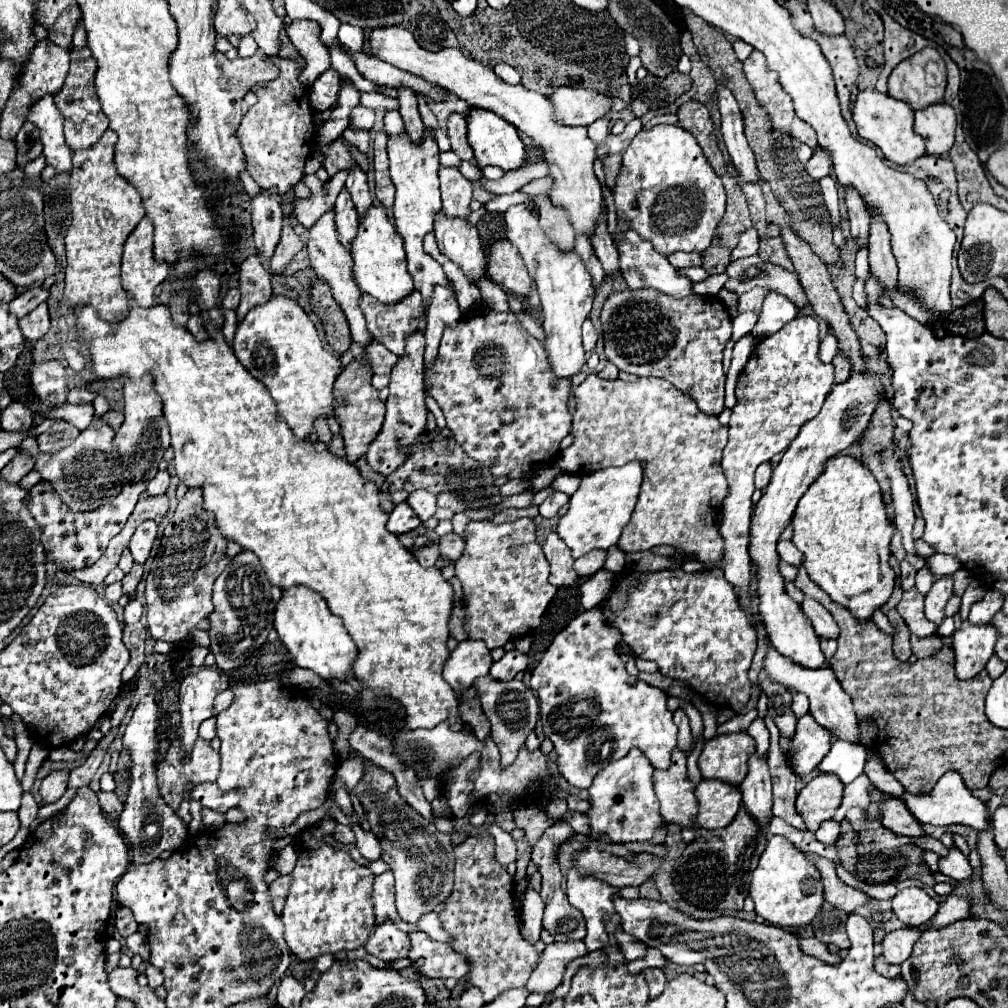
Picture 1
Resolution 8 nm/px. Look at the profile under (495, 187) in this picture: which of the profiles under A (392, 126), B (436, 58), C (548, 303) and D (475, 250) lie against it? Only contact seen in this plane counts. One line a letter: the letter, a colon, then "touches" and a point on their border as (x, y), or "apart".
A: apart
B: touches (547, 167)
C: apart
D: apart

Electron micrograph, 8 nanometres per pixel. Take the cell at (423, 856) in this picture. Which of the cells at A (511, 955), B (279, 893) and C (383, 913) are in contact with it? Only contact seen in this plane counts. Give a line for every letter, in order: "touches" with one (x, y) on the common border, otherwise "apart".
A: touches (453, 873)
B: apart
C: touches (394, 901)

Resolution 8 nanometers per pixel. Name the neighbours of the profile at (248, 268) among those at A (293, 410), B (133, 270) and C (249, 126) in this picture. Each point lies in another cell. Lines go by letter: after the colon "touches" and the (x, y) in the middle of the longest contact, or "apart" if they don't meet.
A: touches (254, 307)
B: apart
C: apart

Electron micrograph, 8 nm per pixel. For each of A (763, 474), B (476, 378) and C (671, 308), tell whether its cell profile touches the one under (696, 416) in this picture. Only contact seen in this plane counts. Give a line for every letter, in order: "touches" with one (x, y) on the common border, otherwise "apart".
A: apart
B: touches (572, 423)
C: touches (681, 391)

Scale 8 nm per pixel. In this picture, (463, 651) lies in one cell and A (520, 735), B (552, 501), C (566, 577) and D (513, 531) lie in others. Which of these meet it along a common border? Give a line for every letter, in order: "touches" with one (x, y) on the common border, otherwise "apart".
A: touches (479, 678)
B: apart
C: apart
D: touches (481, 641)

